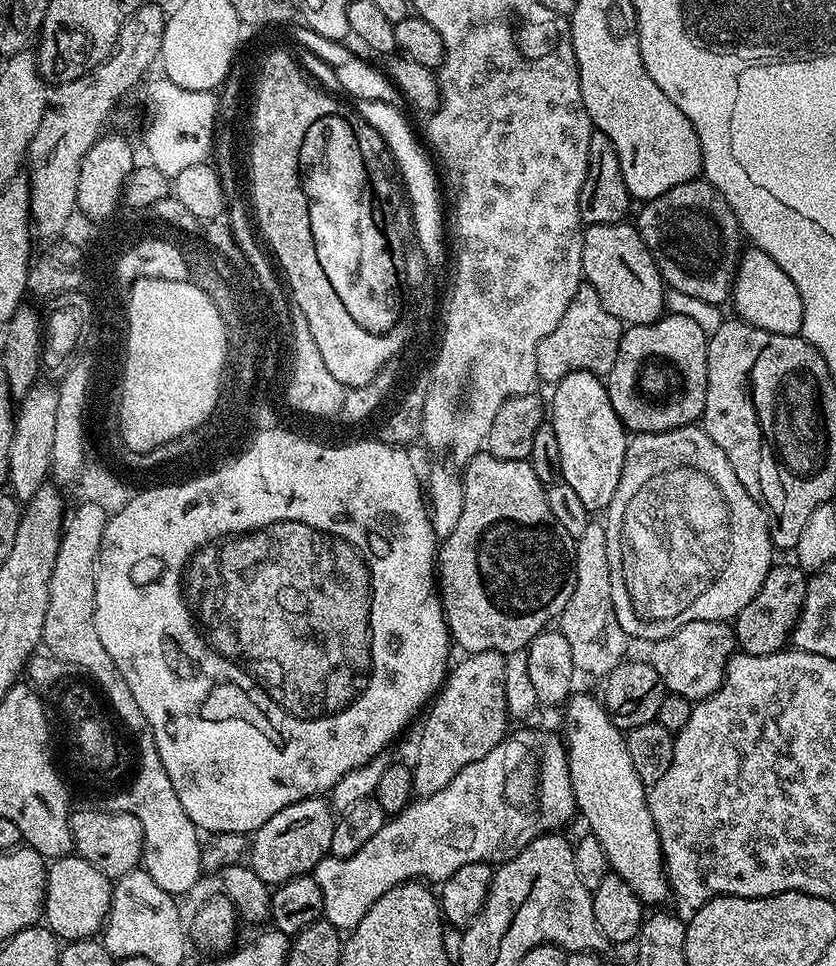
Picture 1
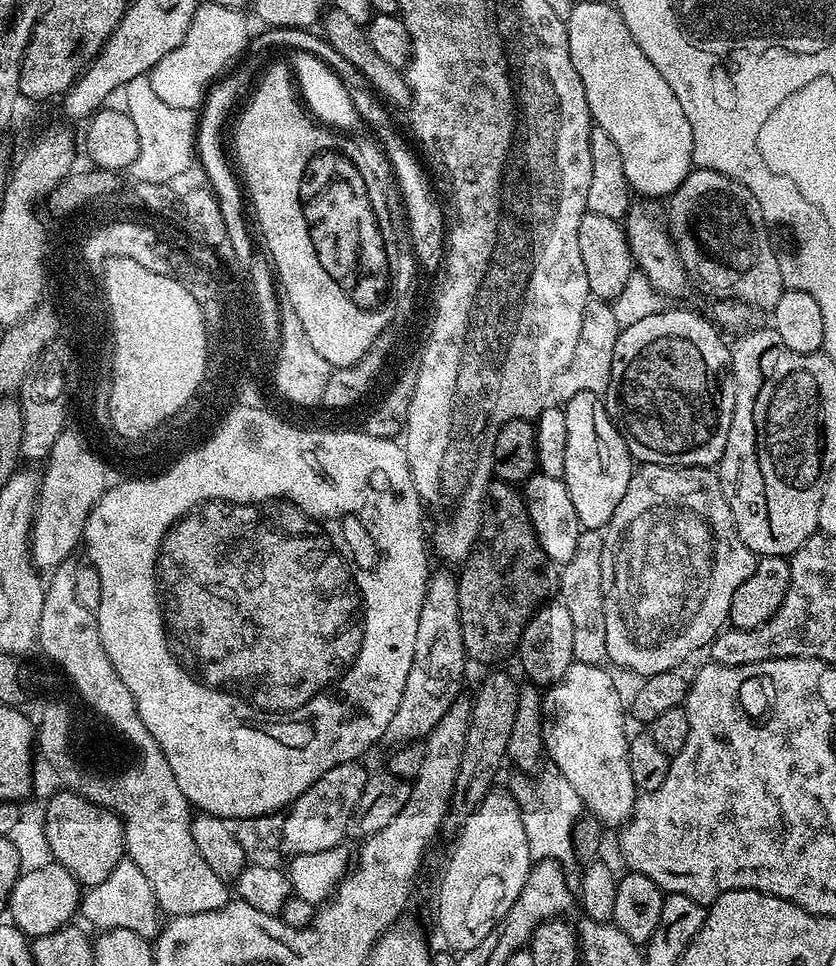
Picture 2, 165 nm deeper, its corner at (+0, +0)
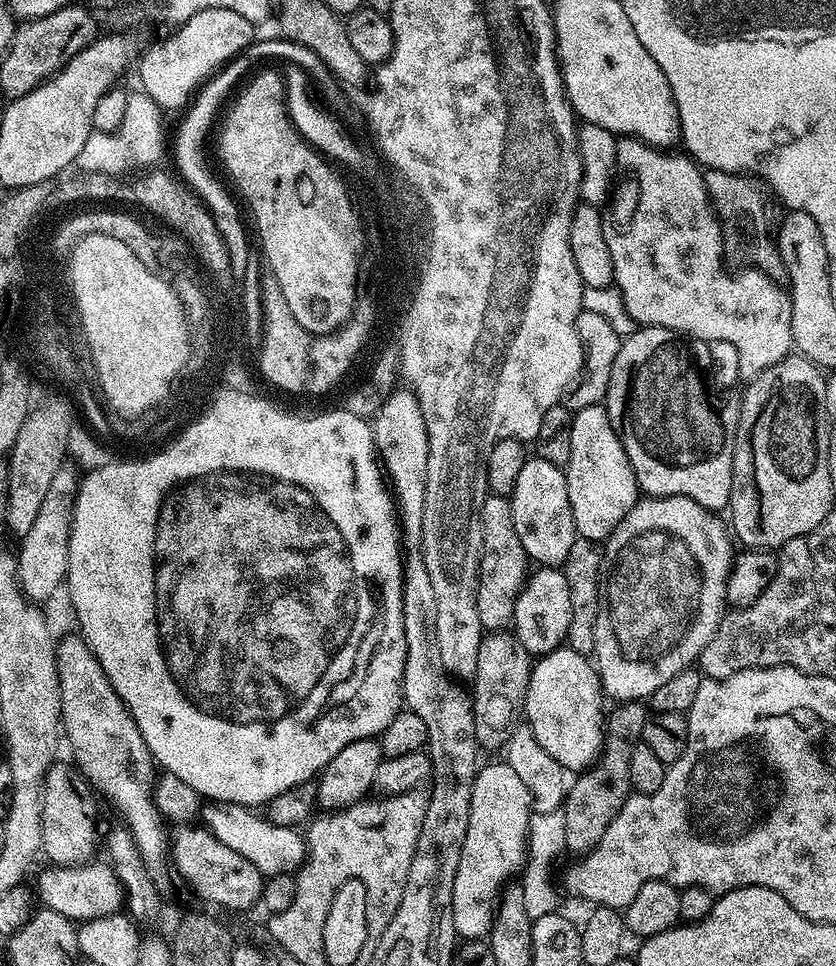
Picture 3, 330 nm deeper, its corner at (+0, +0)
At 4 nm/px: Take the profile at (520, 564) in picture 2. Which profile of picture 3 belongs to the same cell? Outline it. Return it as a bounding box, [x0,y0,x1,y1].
[476,494,530,630]

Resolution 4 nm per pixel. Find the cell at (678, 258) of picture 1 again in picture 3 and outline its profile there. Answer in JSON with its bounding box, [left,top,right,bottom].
[704,168,788,286]

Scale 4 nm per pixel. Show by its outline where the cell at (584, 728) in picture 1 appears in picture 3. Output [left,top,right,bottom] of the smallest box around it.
[523,646,606,774]

